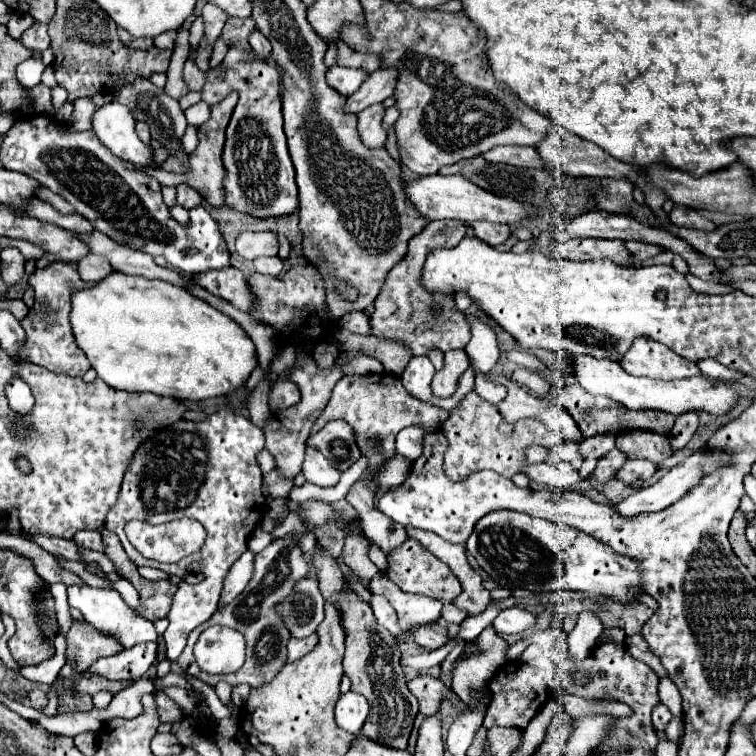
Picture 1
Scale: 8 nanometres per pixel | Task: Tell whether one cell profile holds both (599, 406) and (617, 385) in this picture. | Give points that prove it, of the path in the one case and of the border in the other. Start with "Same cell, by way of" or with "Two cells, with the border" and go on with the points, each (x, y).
Two cells, with the border (573, 383), (580, 385), (589, 393), (610, 397), (613, 401), (617, 401), (617, 403), (627, 407), (627, 409), (654, 409), (666, 411), (676, 416)

